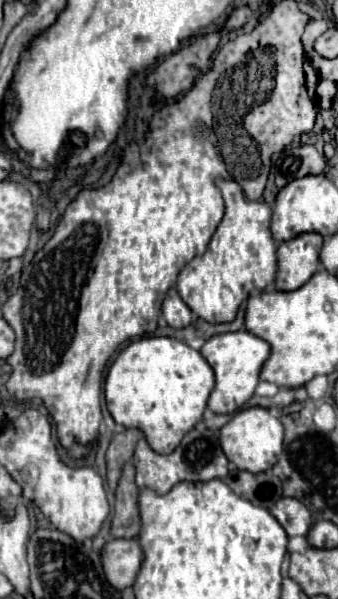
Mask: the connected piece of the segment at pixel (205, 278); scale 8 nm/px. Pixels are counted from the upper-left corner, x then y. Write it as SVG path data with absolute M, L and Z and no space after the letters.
M217 178L217 186L223 200L225 196L231 198L231 208L225 210L205 254L187 262L177 278L177 290L183 302L199 318L213 324L235 320L239 304L247 300L251 290L263 290L275 280L277 272L277 246L269 232L271 208L265 202L247 200L241 186L233 180Z

